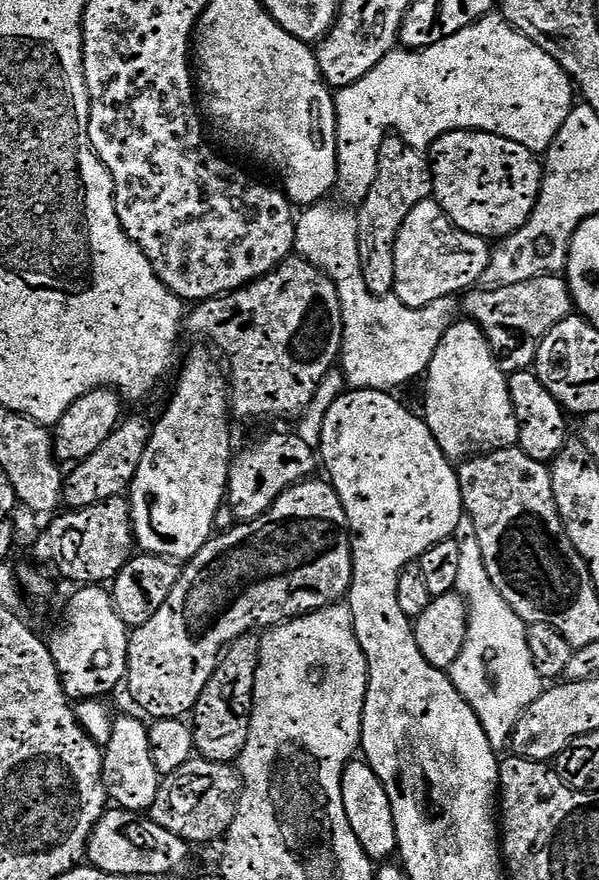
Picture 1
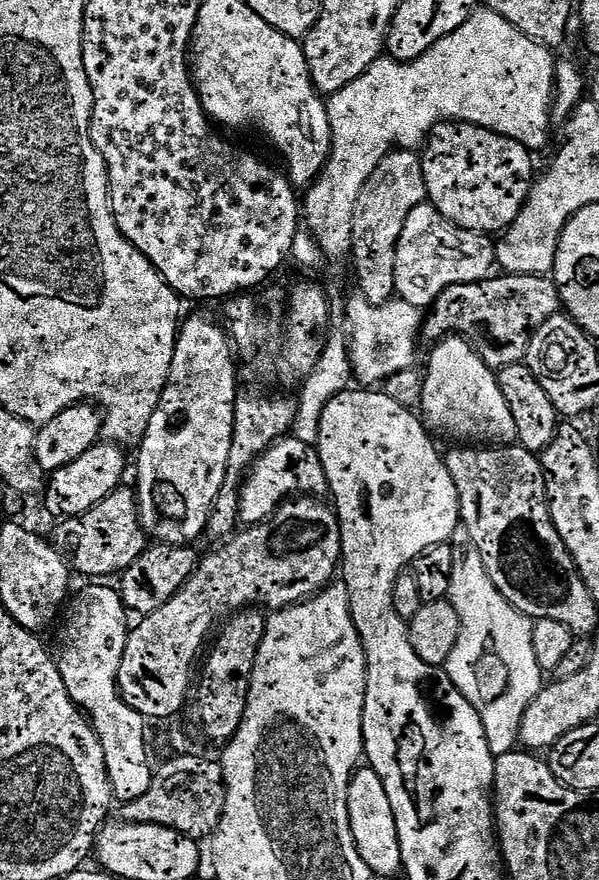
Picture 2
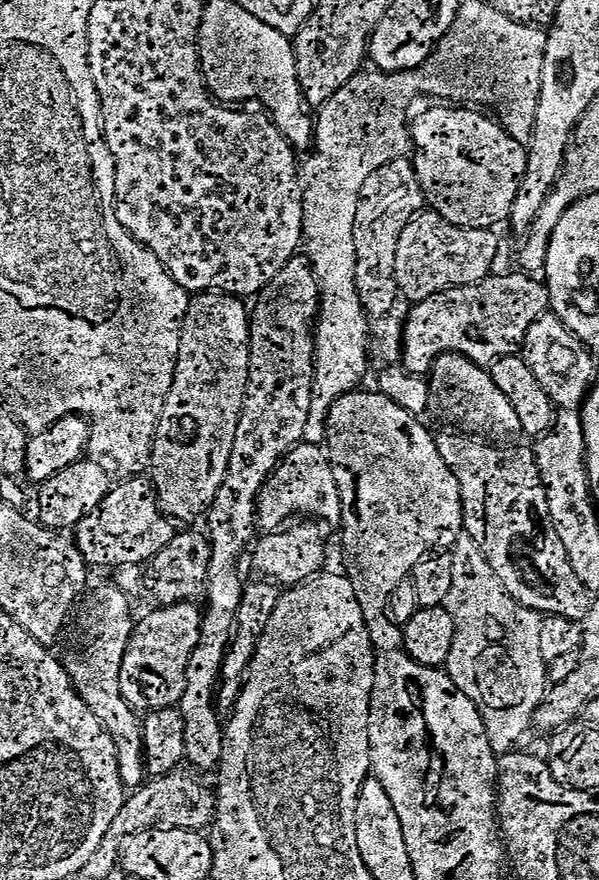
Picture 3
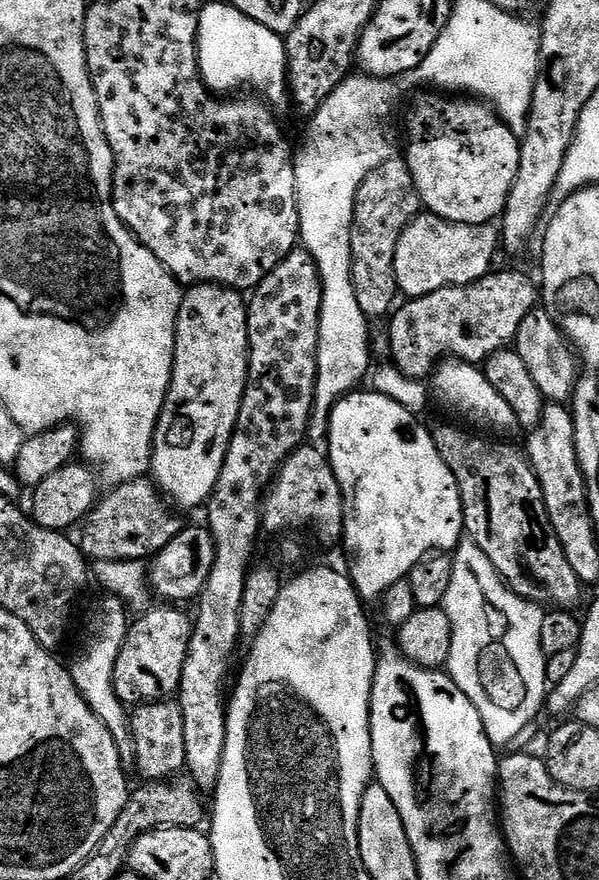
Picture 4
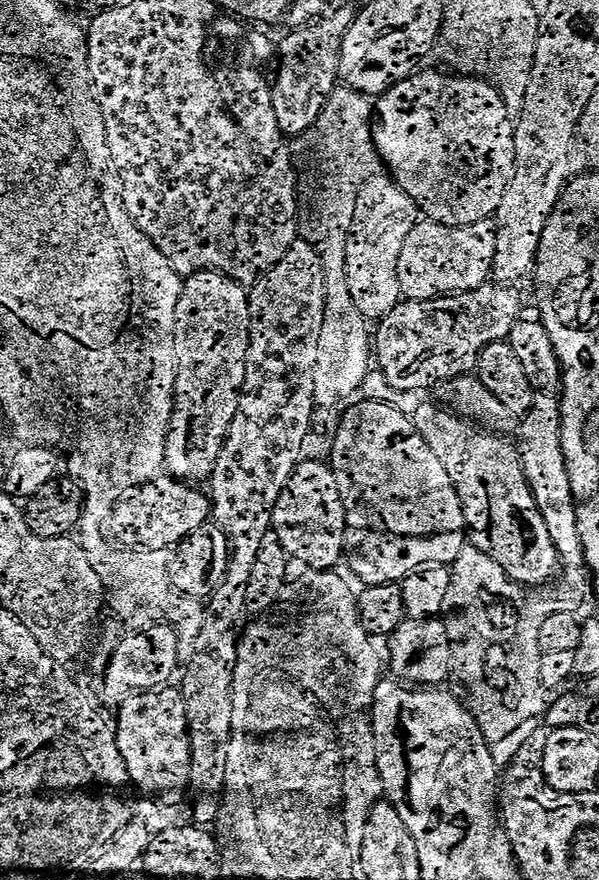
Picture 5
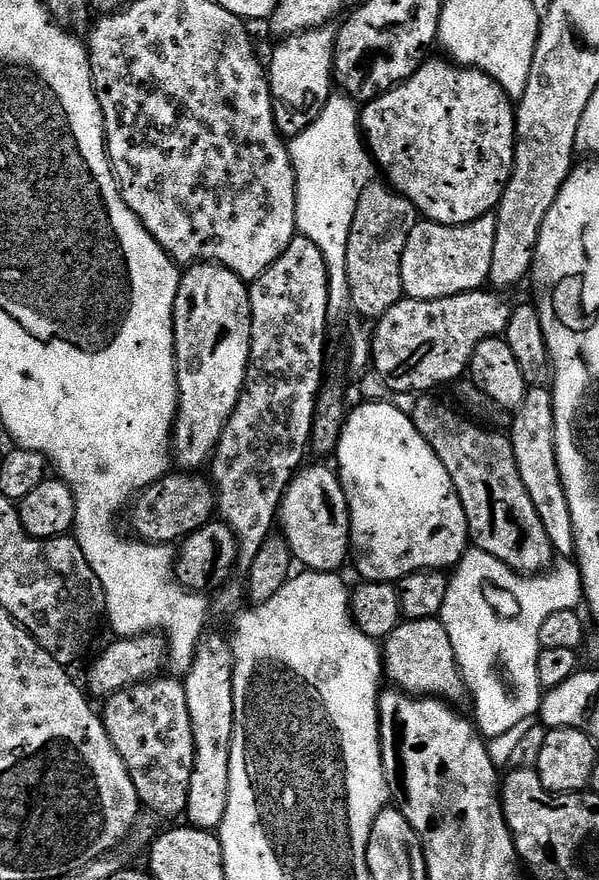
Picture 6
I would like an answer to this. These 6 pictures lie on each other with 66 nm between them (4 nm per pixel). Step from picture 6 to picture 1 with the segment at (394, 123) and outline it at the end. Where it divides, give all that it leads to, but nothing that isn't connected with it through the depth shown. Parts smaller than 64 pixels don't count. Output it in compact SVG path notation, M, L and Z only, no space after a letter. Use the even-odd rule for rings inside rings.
M471 130L447 132L445 136L438 138L432 143L430 149L430 163L432 165L432 191L436 203L442 206L442 210L451 218L456 227L462 229L464 232L474 234L475 236L482 236L489 242L499 242L503 240L505 236L514 234L518 230L522 230L522 226L526 226L526 222L530 218L530 214L538 202L540 183L544 177L542 160L537 153L526 150L526 146L518 146L518 142L510 142L510 138L502 138L498 134L490 134L489 132L474 132Z

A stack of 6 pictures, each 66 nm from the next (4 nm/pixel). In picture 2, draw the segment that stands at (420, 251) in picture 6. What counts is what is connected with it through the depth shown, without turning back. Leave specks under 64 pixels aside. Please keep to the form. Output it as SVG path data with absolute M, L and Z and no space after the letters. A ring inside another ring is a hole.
M425 202L410 212L406 226L402 226L402 238L398 238L396 247L396 296L409 303L414 310L427 310L450 286L476 284L489 279L496 264L496 246L491 235L474 230L460 228L450 222L438 209Z

